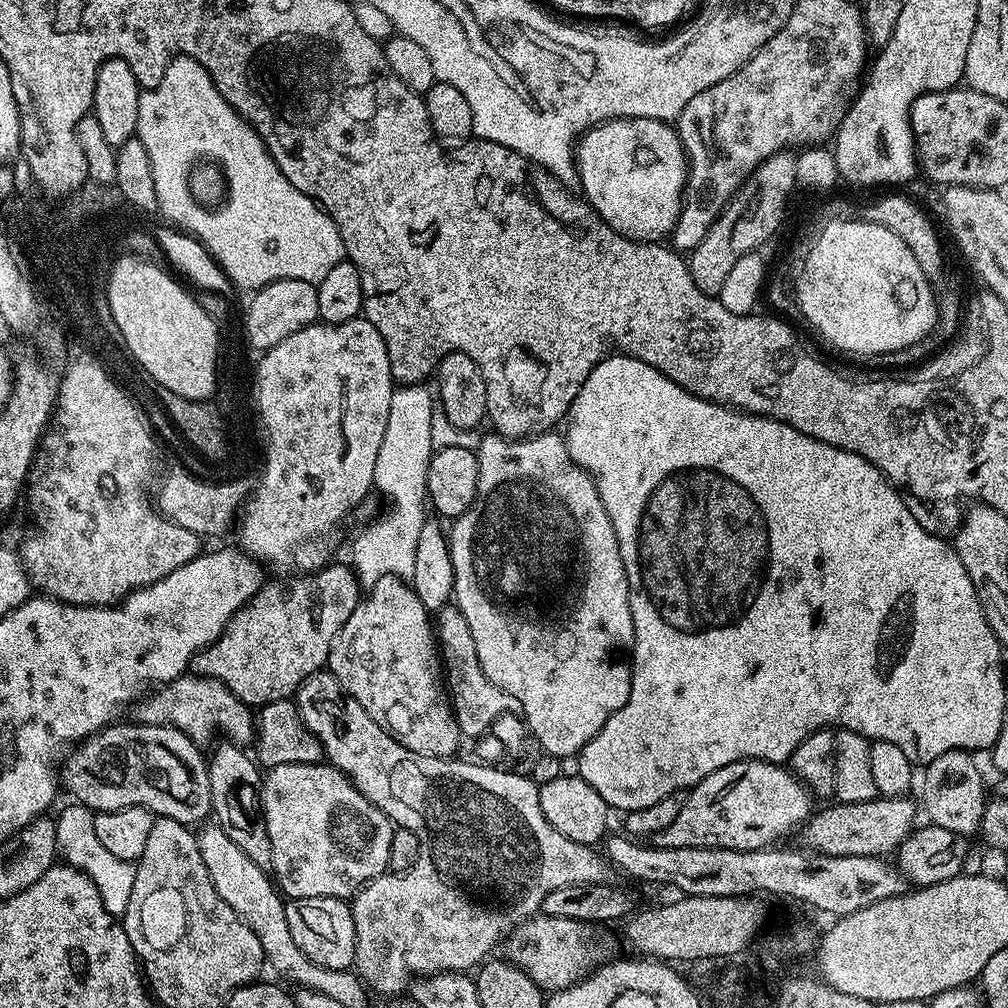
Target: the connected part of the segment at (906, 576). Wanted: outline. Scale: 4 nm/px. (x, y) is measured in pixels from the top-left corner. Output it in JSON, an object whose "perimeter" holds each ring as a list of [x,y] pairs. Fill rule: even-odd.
{"perimeter":[[[609,354],[593,366],[586,382],[582,382],[582,390],[578,390],[574,402],[568,408],[567,424],[568,432],[565,431],[563,437],[564,443],[568,446],[570,458],[574,458],[578,466],[582,466],[592,475],[593,480],[596,481],[598,498],[602,498],[602,506],[606,506],[606,514],[610,514],[610,522],[618,538],[618,550],[622,554],[622,566],[626,570],[630,618],[634,622],[634,638],[630,653],[632,666],[630,698],[626,698],[626,706],[622,706],[622,710],[615,712],[606,722],[606,726],[602,726],[602,730],[598,730],[598,734],[594,734],[594,738],[590,738],[590,742],[586,742],[586,746],[578,753],[578,761],[580,760],[578,772],[592,772],[590,786],[594,786],[594,790],[602,794],[609,809],[621,808],[621,813],[624,814],[634,810],[646,810],[646,806],[654,806],[654,802],[662,802],[662,798],[691,790],[698,782],[702,782],[702,778],[714,774],[714,770],[722,770],[722,766],[730,766],[739,760],[765,760],[771,764],[783,765],[791,761],[794,750],[798,750],[802,741],[820,728],[829,730],[849,728],[851,732],[868,737],[869,741],[894,742],[894,746],[900,747],[905,752],[906,758],[910,758],[916,766],[928,765],[932,759],[950,750],[991,749],[992,743],[998,738],[998,730],[1002,730],[1002,714],[1006,711],[1004,668],[1000,665],[1002,645],[988,624],[984,608],[974,590],[974,582],[970,582],[970,574],[966,574],[966,566],[962,566],[955,547],[949,541],[948,544],[944,541],[947,539],[941,538],[935,532],[927,532],[920,525],[918,518],[910,514],[908,504],[904,501],[900,489],[895,484],[891,484],[888,477],[880,469],[875,468],[869,460],[848,452],[844,448],[835,448],[826,442],[810,438],[794,430],[794,426],[783,424],[780,420],[771,420],[768,416],[737,410],[723,404],[711,404],[709,400],[690,394],[682,386],[666,378],[666,374],[654,370],[654,366],[627,354]]]}

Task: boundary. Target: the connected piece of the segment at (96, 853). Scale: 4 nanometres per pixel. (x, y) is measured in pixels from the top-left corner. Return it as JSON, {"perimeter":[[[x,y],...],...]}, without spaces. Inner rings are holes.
{"perimeter":[[[68,802],[60,813],[55,813],[54,819],[56,821],[56,851],[59,859],[63,863],[69,864],[71,868],[82,869],[98,888],[98,894],[108,913],[117,918],[123,917],[126,906],[130,902],[130,890],[134,890],[135,863],[131,860],[114,858],[114,854],[110,854],[110,850],[106,850],[106,846],[102,846],[102,842],[98,842],[98,834],[94,834],[94,813],[86,805]]]}

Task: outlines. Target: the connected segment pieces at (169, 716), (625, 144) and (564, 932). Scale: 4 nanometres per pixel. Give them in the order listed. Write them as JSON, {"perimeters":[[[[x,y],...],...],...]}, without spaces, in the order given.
{"perimeters":[[[[195,674],[179,676],[177,680],[172,680],[169,684],[157,687],[151,694],[145,695],[135,705],[134,711],[136,711],[135,719],[139,723],[165,724],[168,728],[177,728],[182,730],[182,734],[189,736],[195,744],[201,746],[207,745],[207,740],[215,734],[216,728],[221,732],[219,734],[221,737],[231,740],[234,744],[248,746],[254,740],[253,709],[240,701],[221,680],[214,680],[211,676],[198,676]]],[[[626,116],[622,120],[607,120],[604,124],[595,124],[593,128],[589,128],[588,131],[580,137],[574,149],[574,159],[576,162],[576,174],[579,187],[584,187],[584,192],[582,191],[583,199],[591,204],[592,209],[594,209],[614,231],[622,234],[626,238],[641,242],[660,242],[672,233],[680,217],[682,206],[684,205],[684,185],[688,183],[688,155],[684,153],[679,132],[676,131],[671,123],[663,120],[655,120],[654,118]]],[[[537,914],[508,933],[506,956],[523,972],[530,974],[545,993],[551,994],[577,984],[605,959],[599,938],[591,931],[595,932],[587,923],[574,918],[550,918]]]]}

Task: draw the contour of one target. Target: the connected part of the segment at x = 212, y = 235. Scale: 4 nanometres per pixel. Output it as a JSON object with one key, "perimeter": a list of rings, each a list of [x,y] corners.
{"perimeter":[[[181,55],[175,57],[169,62],[168,69],[164,71],[162,78],[157,80],[155,88],[146,88],[141,91],[138,98],[138,126],[135,136],[142,142],[142,146],[146,146],[146,155],[150,158],[150,171],[154,174],[154,194],[159,215],[164,215],[163,219],[169,225],[199,240],[237,289],[265,288],[274,280],[301,280],[316,284],[322,278],[326,278],[330,266],[338,266],[338,262],[345,259],[344,243],[331,215],[325,212],[312,197],[302,194],[302,190],[294,187],[282,174],[282,170],[278,170],[274,158],[266,150],[260,136],[232,109],[230,102],[222,98],[222,94],[214,86],[208,71],[194,58]]]}

